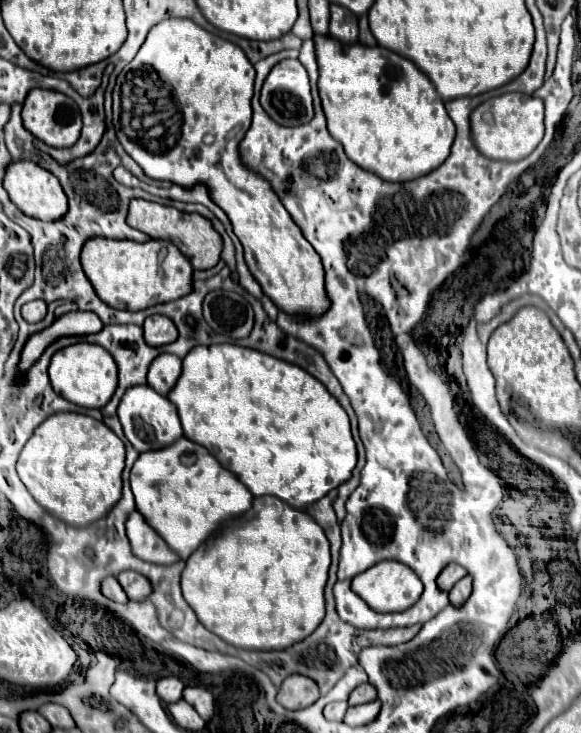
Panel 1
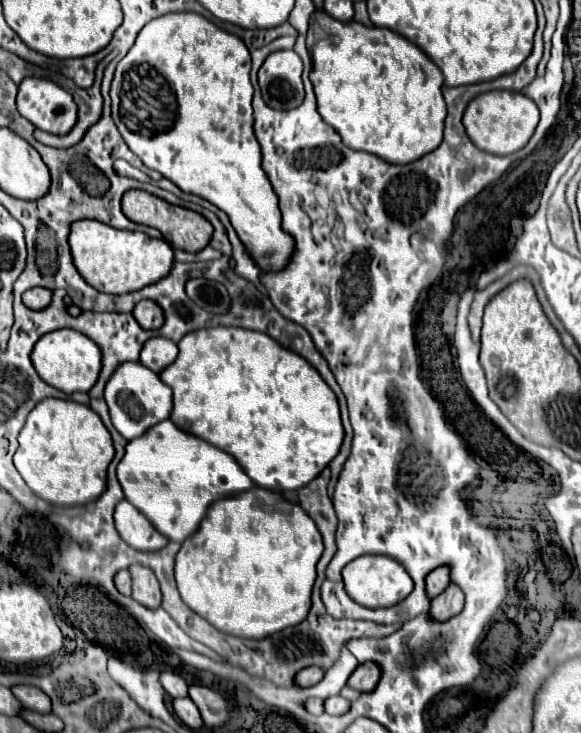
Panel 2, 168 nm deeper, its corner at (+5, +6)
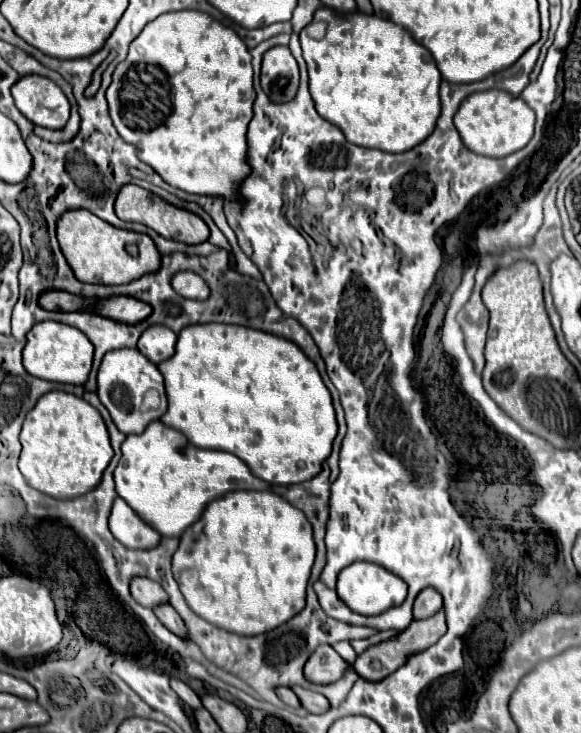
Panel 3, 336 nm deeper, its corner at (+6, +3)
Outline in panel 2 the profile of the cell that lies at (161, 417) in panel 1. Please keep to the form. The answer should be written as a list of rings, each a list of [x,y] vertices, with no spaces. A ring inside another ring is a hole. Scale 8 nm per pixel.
[[[140,361],[120,363],[110,375],[104,387],[104,399],[110,409],[110,419],[122,437],[140,437],[152,425],[170,417],[172,411],[172,389],[160,381],[158,373],[146,369]]]

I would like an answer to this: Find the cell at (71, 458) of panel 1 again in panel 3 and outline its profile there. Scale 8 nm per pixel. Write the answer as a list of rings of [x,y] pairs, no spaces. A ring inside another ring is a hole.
[[[59,390],[41,396],[25,418],[19,440],[23,446],[19,470],[27,484],[57,500],[71,500],[91,492],[101,482],[103,470],[113,458],[113,448],[101,414],[83,398]]]

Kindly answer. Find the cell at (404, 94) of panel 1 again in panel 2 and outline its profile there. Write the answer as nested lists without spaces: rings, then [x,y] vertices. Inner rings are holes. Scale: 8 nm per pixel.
[[[314,11],[306,35],[306,47],[312,57],[310,81],[314,85],[318,113],[340,133],[344,145],[374,153],[396,165],[412,163],[440,145],[446,117],[446,103],[440,91],[442,71],[418,45],[390,29],[366,27],[358,21],[342,23],[326,11]]]

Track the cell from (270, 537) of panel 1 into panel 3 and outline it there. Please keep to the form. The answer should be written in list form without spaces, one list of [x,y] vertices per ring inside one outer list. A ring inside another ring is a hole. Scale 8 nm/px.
[[[237,490],[213,500],[197,524],[185,530],[173,556],[173,576],[197,616],[227,632],[257,636],[285,624],[305,608],[305,590],[313,562],[313,530],[301,510],[273,492]]]

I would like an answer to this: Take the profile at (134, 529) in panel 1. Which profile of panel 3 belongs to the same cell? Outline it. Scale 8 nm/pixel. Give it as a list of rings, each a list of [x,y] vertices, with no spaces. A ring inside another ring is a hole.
[[[115,498],[109,516],[109,530],[123,546],[135,550],[149,550],[161,542],[161,534],[149,528],[149,524],[145,524],[123,498]]]

